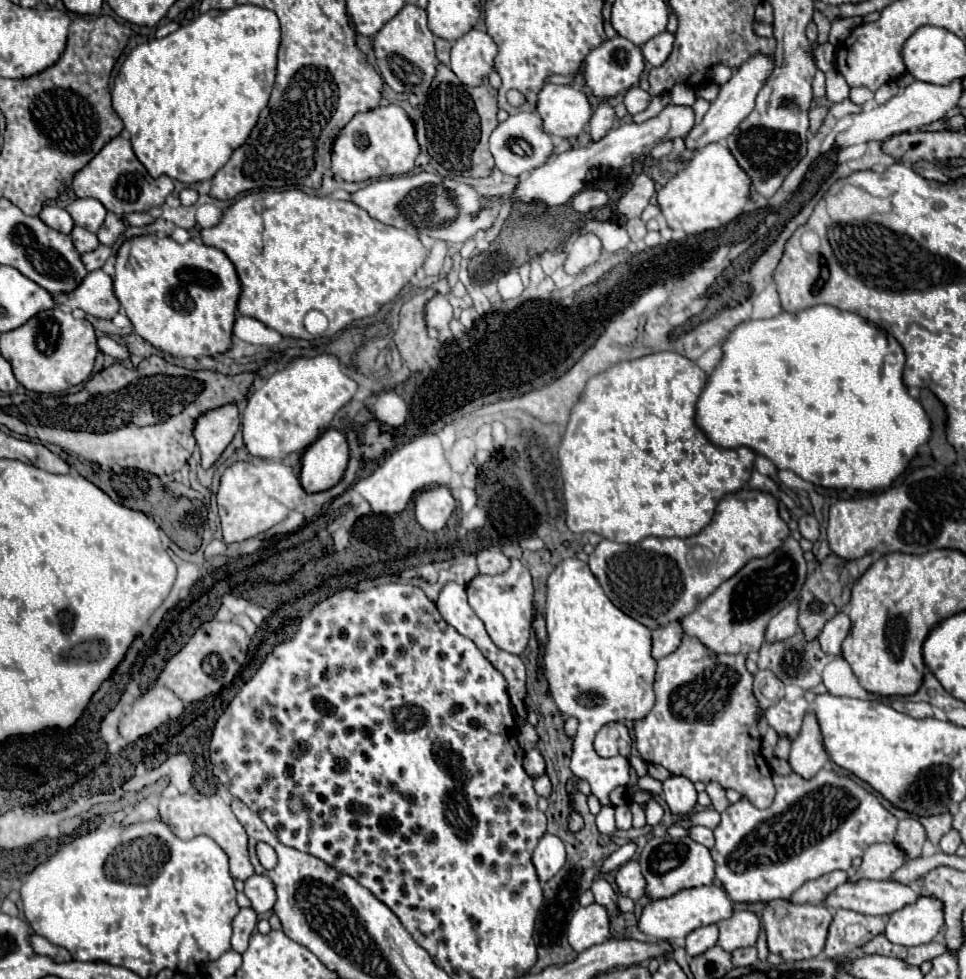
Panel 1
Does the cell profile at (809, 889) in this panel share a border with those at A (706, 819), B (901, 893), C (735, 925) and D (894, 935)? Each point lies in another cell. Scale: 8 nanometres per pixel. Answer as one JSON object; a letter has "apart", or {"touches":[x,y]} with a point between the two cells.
{"A":"apart","B":{"touches":[833,890]},"C":"apart","D":"apart"}

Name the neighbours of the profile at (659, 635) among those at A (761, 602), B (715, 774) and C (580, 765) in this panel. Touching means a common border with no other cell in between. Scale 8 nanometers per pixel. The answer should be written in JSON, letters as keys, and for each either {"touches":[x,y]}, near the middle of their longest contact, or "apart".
{"A":{"touches":[682,626]},"B":{"touches":[673,650]},"C":{"touches":[651,646]}}

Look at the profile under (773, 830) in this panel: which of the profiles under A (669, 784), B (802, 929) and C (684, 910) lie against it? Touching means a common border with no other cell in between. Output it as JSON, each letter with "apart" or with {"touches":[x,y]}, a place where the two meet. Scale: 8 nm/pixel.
{"A":"apart","B":{"touches":[777,898]},"C":{"touches":[725,892]}}

